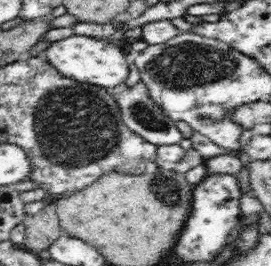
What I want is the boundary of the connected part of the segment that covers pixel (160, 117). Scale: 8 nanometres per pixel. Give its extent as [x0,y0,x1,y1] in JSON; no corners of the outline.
[114,80,183,145]

